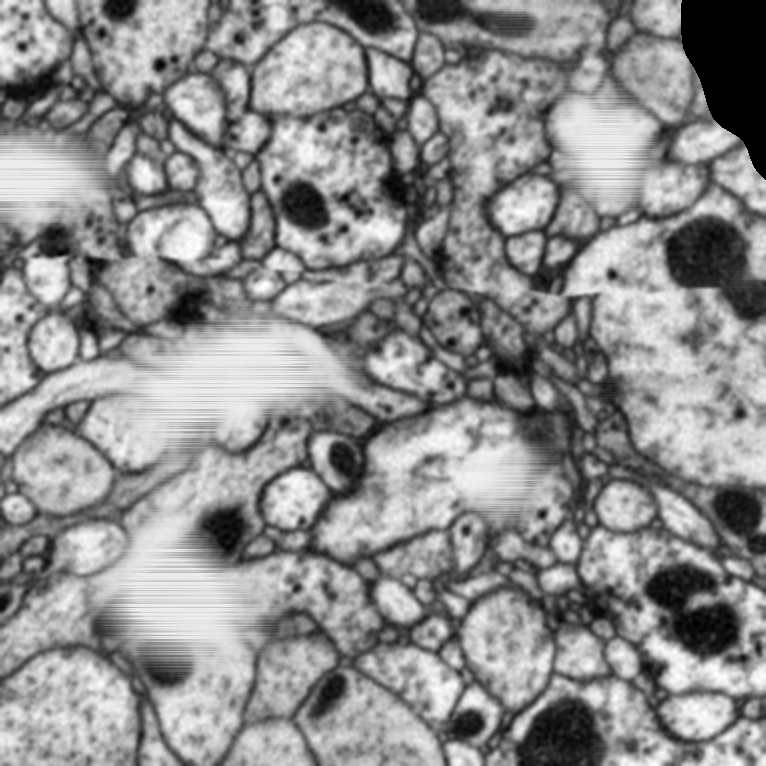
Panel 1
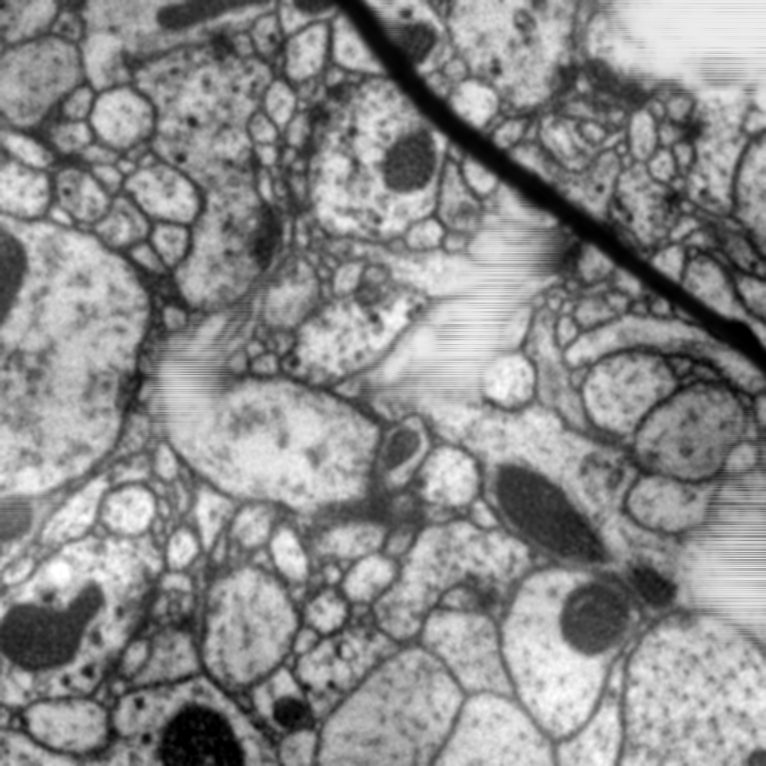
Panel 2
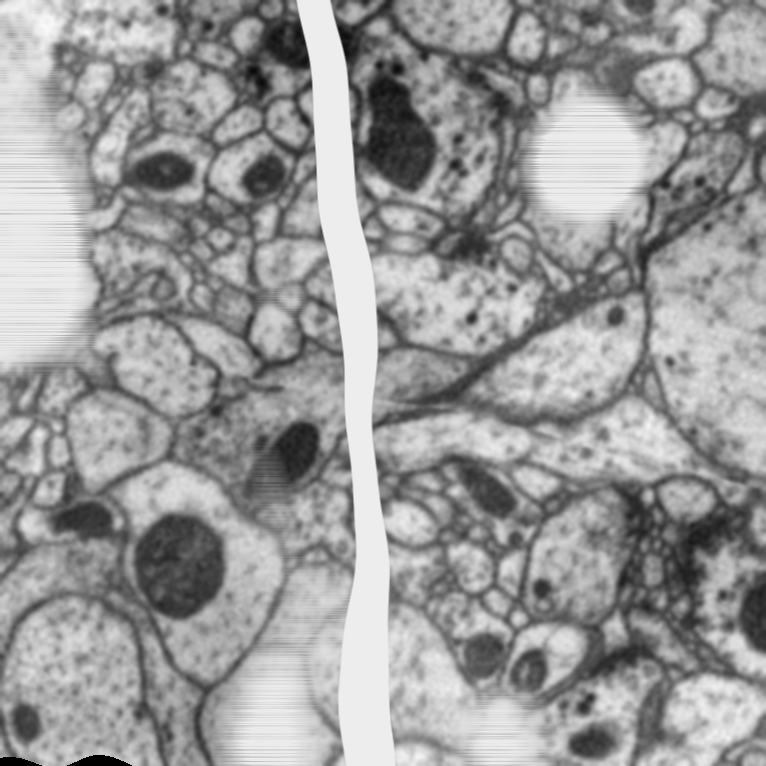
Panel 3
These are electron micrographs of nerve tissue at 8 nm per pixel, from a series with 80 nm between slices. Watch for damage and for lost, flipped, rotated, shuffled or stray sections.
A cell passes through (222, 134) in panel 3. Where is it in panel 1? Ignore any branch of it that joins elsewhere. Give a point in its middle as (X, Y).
(182, 172)

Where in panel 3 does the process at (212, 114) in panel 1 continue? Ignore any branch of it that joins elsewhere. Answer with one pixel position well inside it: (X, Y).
(246, 36)

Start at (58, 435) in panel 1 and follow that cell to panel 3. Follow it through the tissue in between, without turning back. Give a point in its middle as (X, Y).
(112, 435)

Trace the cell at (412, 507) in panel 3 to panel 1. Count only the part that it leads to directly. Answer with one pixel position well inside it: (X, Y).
(396, 603)

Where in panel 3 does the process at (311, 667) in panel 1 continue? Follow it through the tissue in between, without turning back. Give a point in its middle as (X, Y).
(313, 594)

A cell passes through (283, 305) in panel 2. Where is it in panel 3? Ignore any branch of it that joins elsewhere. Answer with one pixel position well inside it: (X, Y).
(518, 254)

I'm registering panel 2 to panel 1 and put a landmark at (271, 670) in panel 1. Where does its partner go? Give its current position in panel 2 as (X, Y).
(484, 649)

